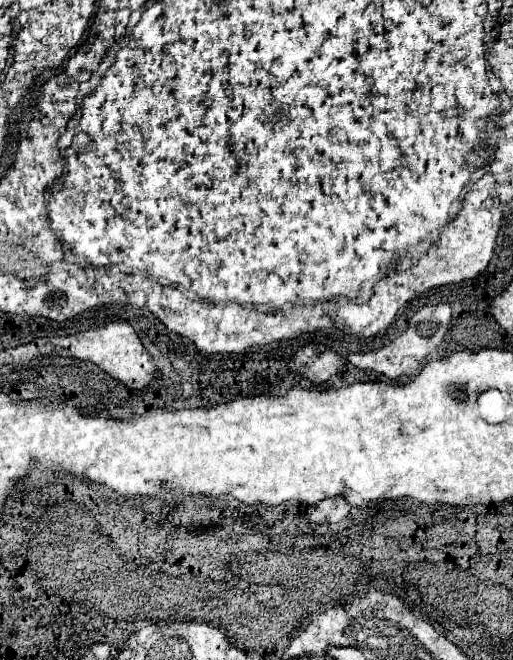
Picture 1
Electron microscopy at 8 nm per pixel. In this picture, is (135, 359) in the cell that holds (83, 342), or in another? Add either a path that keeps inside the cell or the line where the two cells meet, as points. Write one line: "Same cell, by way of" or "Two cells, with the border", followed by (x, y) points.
Same cell, by way of (126, 359)

